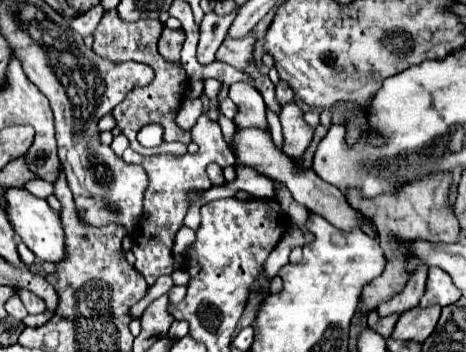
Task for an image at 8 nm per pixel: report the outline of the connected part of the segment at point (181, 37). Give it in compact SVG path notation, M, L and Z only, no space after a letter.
M164 28L162 36L160 36L160 42L158 42L158 52L174 62L174 64L180 64L180 50L182 50L182 44L186 40L186 32L180 28L180 30L170 30L170 28Z

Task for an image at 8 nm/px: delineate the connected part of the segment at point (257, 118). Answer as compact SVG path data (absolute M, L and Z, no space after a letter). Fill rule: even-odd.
M236 82L230 86L230 94L228 94L236 106L238 106L238 114L234 116L236 126L262 126L268 128L266 122L266 112L264 112L264 100L260 96L260 92L246 84L246 82Z

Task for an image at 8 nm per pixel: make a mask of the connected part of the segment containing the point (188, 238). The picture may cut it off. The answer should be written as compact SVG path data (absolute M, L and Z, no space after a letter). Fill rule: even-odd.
M182 227L176 234L172 254L178 262L179 269L184 267L184 258L186 256L187 249L194 243L196 239L195 231Z

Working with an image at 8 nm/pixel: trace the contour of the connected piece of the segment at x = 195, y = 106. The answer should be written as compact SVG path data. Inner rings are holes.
M198 98L196 100L184 100L184 106L176 116L176 124L182 130L190 130L196 124L200 114L202 114L202 102Z

